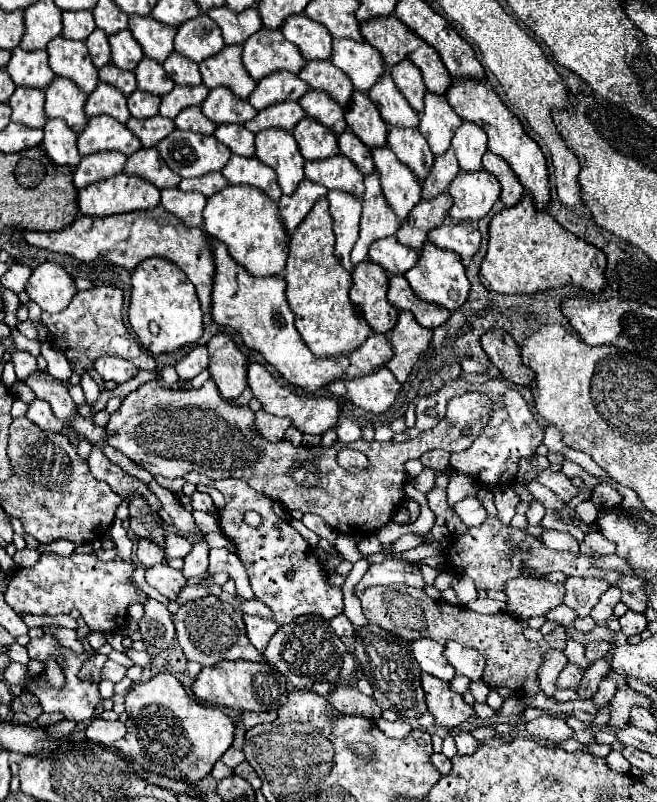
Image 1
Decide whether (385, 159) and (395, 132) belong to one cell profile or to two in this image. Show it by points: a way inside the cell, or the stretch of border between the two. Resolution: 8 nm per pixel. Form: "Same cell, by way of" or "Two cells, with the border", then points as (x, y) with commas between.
Two cells, with the border (387, 143), (388, 147), (397, 155), (398, 161), (409, 166), (417, 175), (418, 181), (421, 184)

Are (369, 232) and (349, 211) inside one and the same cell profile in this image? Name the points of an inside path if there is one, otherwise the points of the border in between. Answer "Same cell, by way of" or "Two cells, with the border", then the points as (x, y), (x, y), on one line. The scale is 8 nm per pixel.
Two cells, with the border (354, 265), (351, 262), (350, 253), (353, 249), (353, 246), (355, 245), (355, 242), (358, 240), (360, 230), (360, 217), (362, 214), (362, 199)

